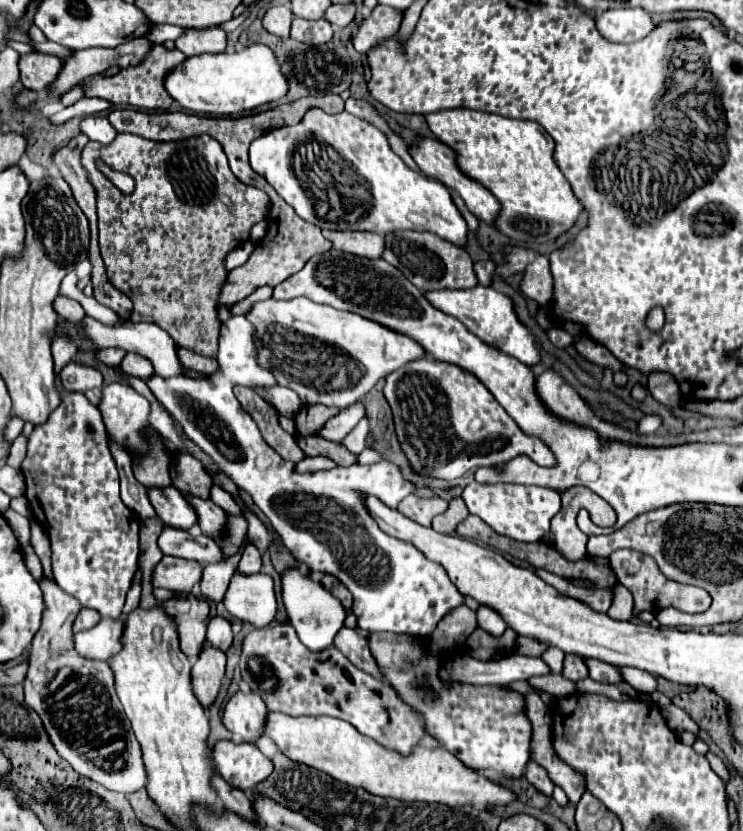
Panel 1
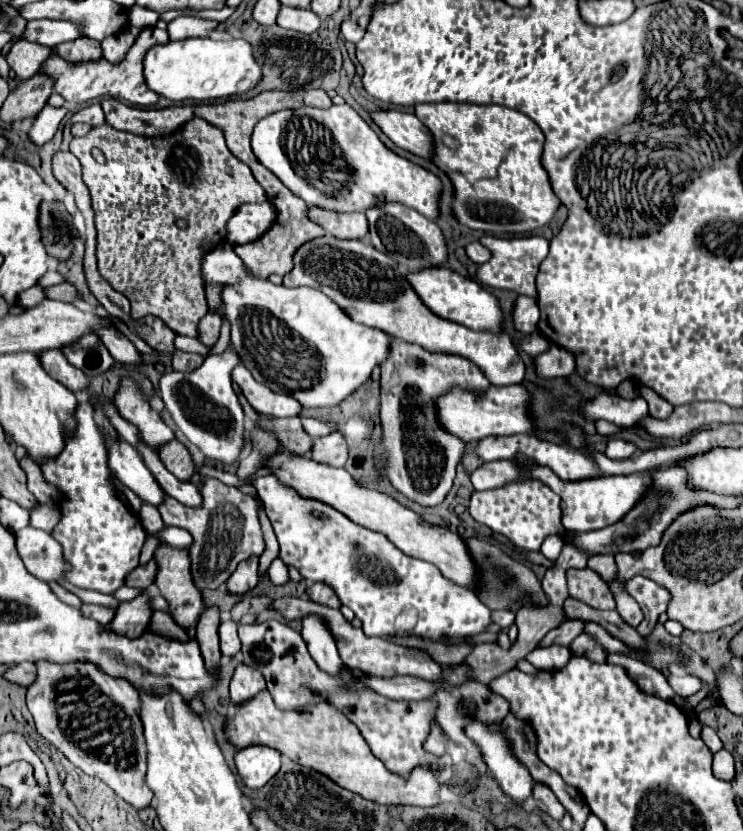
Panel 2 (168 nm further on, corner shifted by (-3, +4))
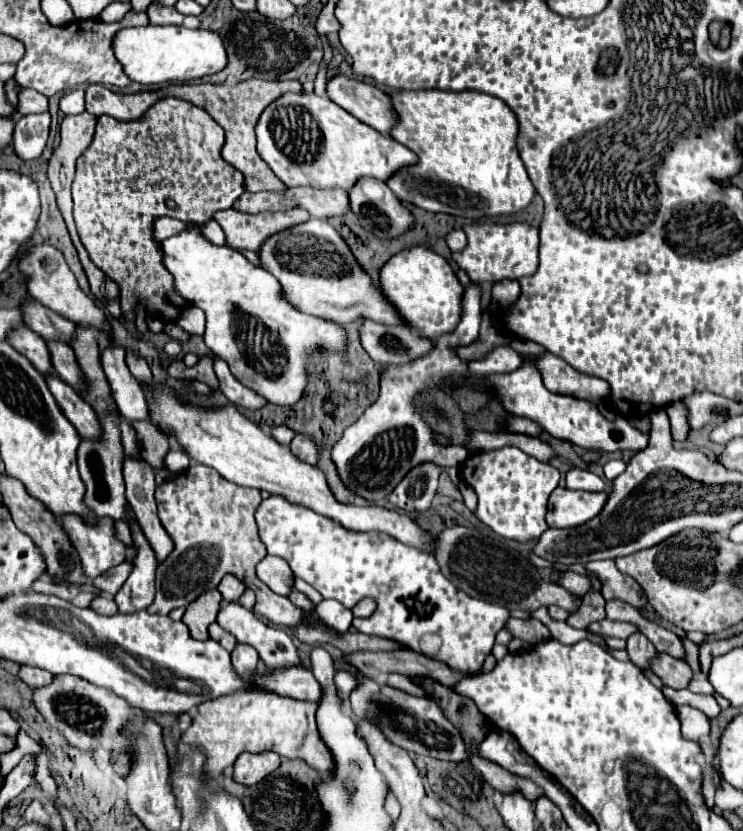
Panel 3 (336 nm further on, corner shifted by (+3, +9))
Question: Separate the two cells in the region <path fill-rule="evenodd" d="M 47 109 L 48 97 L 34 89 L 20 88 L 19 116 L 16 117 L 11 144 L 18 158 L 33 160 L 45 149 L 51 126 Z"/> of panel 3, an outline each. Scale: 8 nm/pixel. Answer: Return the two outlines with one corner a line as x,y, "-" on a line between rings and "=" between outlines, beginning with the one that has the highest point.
20,88
18,114
41,113
48,109
48,97
34,89
=
48,110
16,117
12,148
20,159
33,160
38,158
45,145
51,126
51,115

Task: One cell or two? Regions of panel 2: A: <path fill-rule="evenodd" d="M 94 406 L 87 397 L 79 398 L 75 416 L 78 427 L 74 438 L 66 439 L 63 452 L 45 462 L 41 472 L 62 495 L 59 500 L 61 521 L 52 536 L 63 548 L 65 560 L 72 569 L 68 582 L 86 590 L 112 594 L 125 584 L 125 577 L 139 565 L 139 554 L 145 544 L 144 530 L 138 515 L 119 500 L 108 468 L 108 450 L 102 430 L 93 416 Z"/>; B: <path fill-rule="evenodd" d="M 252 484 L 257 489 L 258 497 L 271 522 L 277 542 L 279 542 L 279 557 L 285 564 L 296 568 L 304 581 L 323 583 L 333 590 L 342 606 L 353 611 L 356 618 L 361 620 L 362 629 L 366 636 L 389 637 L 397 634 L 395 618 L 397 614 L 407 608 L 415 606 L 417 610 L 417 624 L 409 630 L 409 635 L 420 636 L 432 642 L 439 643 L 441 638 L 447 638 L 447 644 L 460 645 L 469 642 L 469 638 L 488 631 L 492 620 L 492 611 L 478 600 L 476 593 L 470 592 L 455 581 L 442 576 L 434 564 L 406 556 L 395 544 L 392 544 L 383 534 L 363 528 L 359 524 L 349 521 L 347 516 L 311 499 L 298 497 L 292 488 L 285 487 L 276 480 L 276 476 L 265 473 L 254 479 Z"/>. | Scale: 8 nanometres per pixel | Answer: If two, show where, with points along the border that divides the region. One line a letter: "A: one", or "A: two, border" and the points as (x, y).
A: one
B: one

